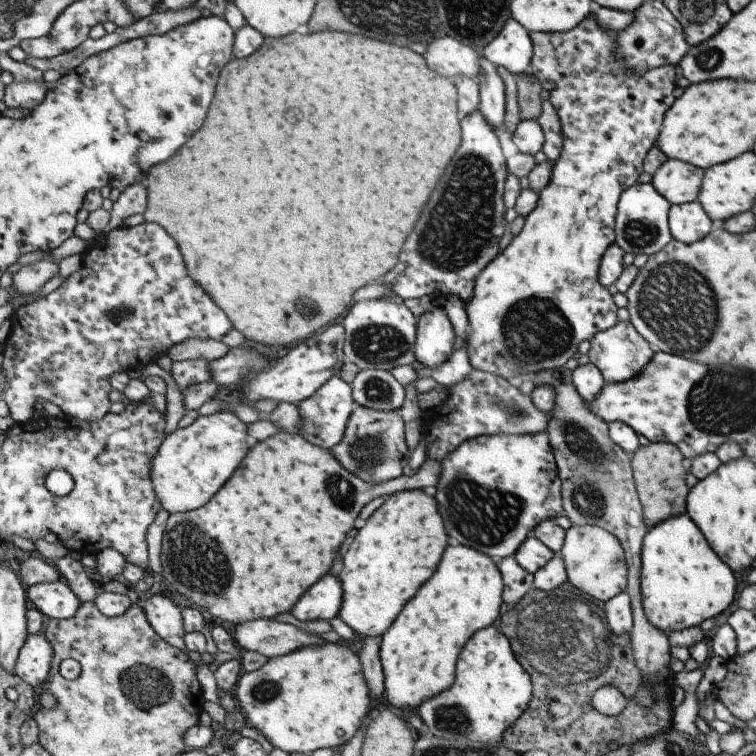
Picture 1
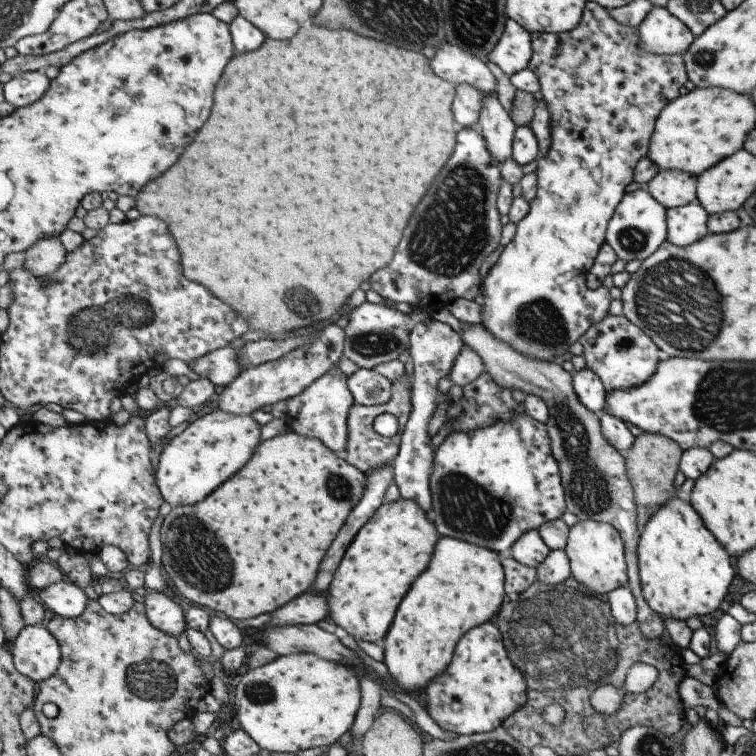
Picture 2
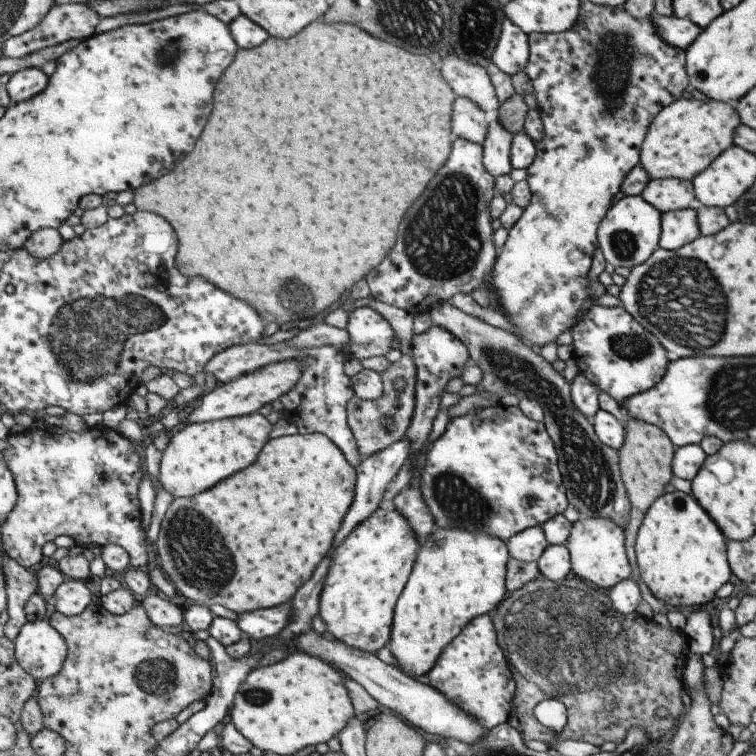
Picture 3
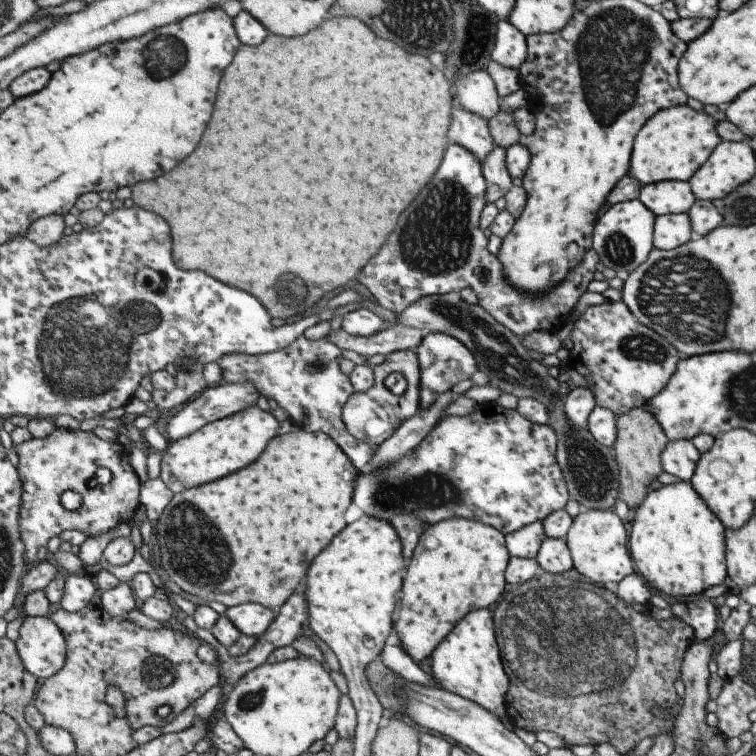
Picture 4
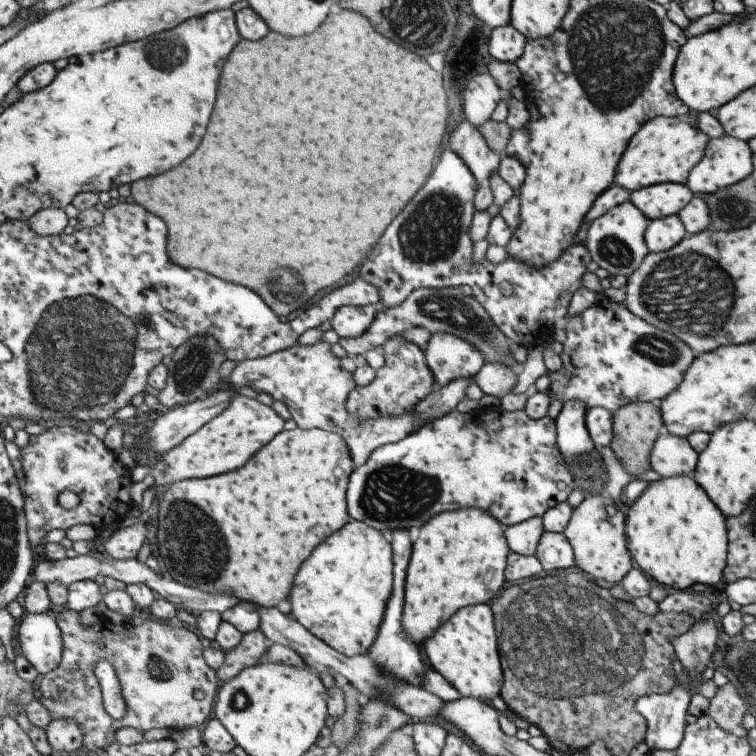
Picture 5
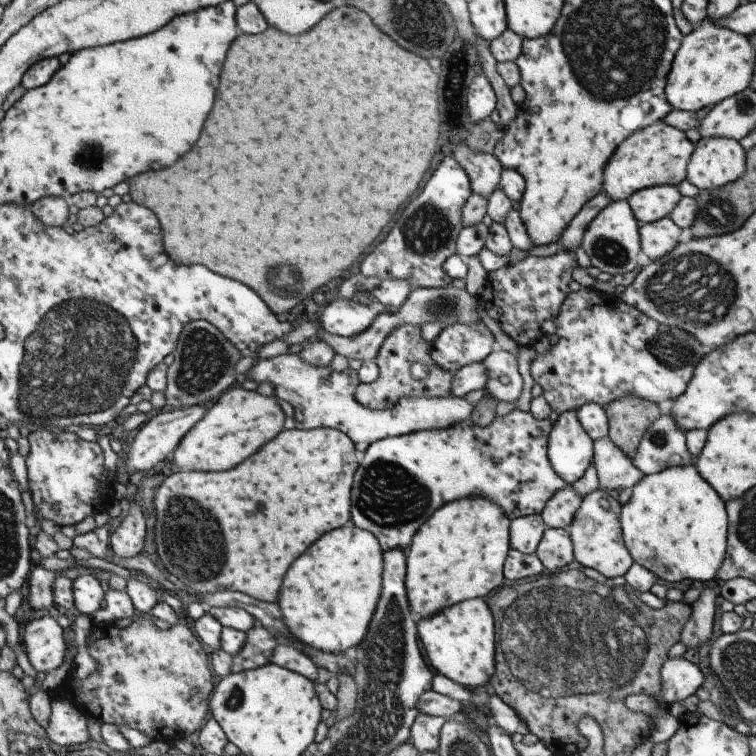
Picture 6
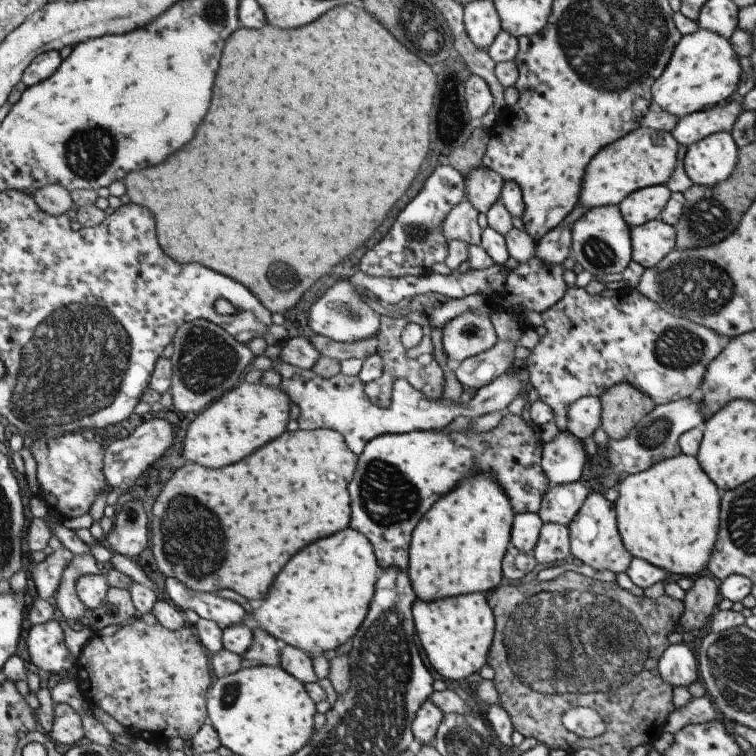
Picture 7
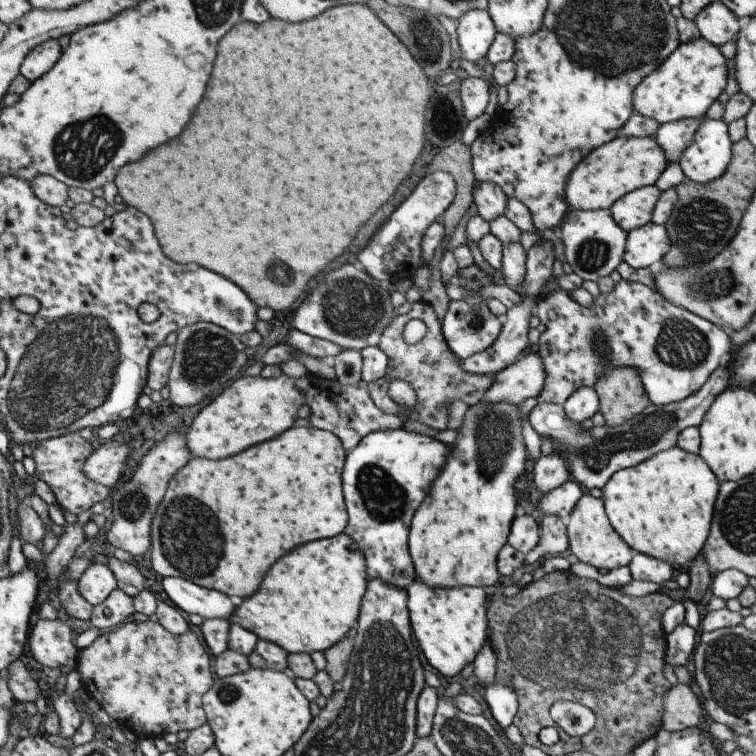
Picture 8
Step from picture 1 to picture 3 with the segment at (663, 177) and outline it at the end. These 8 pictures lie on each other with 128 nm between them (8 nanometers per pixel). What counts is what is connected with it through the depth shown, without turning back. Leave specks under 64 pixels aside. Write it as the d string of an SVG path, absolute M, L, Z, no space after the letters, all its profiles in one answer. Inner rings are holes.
M671 178L649 180L640 196L660 214L691 208L694 199L690 181Z

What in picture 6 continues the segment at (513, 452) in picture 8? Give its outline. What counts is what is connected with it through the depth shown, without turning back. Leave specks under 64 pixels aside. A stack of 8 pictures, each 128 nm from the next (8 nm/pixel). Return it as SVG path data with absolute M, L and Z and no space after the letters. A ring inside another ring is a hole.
M467 498L456 500L439 508L427 524L419 528L419 536L414 536L407 550L408 572L406 585L410 597L411 610L415 618L430 619L439 612L455 604L465 603L474 598L487 598L491 592L498 590L505 583L505 564L510 554L511 517L495 501L487 498Z

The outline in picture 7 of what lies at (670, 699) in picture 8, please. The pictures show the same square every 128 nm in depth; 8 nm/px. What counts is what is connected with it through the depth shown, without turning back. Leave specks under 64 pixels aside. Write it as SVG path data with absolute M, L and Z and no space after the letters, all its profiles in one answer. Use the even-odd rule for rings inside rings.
M708 696L691 697L683 708L675 708L675 712L670 712L666 730L667 733L675 734L687 724L701 724L716 719L718 719L718 713Z

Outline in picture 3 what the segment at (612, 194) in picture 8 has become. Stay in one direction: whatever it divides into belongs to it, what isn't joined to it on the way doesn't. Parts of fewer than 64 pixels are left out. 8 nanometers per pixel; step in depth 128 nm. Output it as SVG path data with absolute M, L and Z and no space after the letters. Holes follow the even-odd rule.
M682 98L675 101L675 104L669 104L655 116L655 124L651 124L651 132L646 132L647 140L643 140L643 160L639 160L638 165L651 179L680 179L691 181L699 172L702 172L715 158L728 147L733 140L734 129L740 124L738 117L732 108L733 103L721 103L707 99L706 102L700 102L691 98L685 100Z

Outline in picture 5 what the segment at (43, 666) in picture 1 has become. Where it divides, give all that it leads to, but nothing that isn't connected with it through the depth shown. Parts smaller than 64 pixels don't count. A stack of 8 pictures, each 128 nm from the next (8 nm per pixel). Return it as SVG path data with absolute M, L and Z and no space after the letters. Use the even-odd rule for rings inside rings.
M24 613L18 626L21 653L41 674L61 666L63 636L57 620L47 613Z

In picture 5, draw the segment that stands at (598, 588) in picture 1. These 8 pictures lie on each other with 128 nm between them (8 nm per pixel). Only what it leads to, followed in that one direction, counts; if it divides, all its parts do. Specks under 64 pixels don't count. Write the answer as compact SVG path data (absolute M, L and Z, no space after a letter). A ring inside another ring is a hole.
M608 494L590 496L574 508L569 526L565 534L573 545L576 565L592 578L618 584L631 570L631 560L625 548L625 532L623 532L623 514L619 505Z

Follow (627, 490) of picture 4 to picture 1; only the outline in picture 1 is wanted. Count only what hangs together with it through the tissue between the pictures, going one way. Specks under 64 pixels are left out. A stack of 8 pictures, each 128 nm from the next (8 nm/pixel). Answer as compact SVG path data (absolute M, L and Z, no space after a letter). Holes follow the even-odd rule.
M666 442L639 445L631 454L634 466L634 484L637 486L638 499L642 504L642 514L647 528L657 527L663 520L686 512L685 498L689 492L685 486L685 462L679 449Z

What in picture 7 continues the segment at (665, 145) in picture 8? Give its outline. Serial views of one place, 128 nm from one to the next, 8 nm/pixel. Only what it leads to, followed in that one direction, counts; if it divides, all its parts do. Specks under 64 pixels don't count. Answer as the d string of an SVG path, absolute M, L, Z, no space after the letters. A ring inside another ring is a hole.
M733 94L729 101L719 102L707 110L703 109L680 118L677 126L670 130L671 136L678 144L688 147L710 134L730 133L735 120L743 112L745 110L741 108L741 96Z

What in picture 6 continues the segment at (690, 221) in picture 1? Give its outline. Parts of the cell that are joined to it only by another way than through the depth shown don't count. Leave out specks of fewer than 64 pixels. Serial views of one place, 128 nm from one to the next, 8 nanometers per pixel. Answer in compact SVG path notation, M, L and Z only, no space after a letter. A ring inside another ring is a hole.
M669 216L645 223L640 228L640 240L644 254L644 260L653 262L667 256L678 246L678 238L681 229Z

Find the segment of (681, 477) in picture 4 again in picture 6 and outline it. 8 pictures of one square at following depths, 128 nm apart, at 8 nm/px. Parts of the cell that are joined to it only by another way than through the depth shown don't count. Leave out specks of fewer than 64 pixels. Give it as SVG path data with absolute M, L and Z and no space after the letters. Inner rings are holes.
M671 413L659 416L651 424L630 460L641 475L657 474L694 461L687 452L684 432Z

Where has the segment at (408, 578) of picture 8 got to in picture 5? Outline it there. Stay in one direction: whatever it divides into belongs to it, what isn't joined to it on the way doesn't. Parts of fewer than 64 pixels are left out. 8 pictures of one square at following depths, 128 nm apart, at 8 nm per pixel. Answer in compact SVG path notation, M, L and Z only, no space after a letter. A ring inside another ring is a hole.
M499 406L468 413L455 409L403 440L382 446L371 455L367 464L356 467L350 480L348 504L353 519L367 522L389 535L395 530L413 531L413 526L421 528L439 512L457 508L483 509L508 527L544 517L551 508L565 502L574 487L574 476L559 450L555 418L546 416L535 420L524 410L506 411Z

